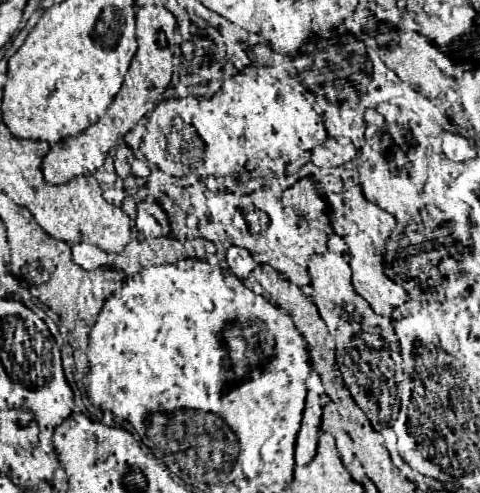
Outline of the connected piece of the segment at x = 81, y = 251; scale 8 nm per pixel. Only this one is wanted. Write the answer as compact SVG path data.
M78 242L70 250L72 250L72 262L78 264L80 268L84 268L84 270L92 270L92 268L98 268L98 266L104 264L102 262L104 254L98 248L90 246L90 244Z

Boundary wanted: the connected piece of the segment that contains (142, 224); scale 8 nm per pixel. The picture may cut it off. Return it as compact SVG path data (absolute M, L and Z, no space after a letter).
M138 212L138 216L136 216L136 220L134 220L134 228L138 230L138 232L142 232L142 234L150 234L150 236L156 236L156 234L160 234L160 224L152 218L152 216L148 216L148 214L144 214L144 212Z

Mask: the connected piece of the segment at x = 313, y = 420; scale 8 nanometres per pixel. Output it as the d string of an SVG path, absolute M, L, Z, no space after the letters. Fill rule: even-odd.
M310 392L306 398L306 408L302 414L302 426L300 426L298 442L296 442L296 464L306 464L316 454L320 418L322 418L320 400L314 392Z

